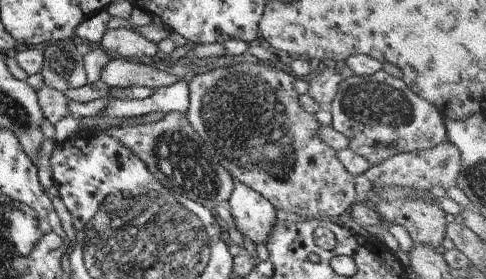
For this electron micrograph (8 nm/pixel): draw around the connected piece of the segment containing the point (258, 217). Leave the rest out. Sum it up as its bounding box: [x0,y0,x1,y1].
[225,180,275,244]

